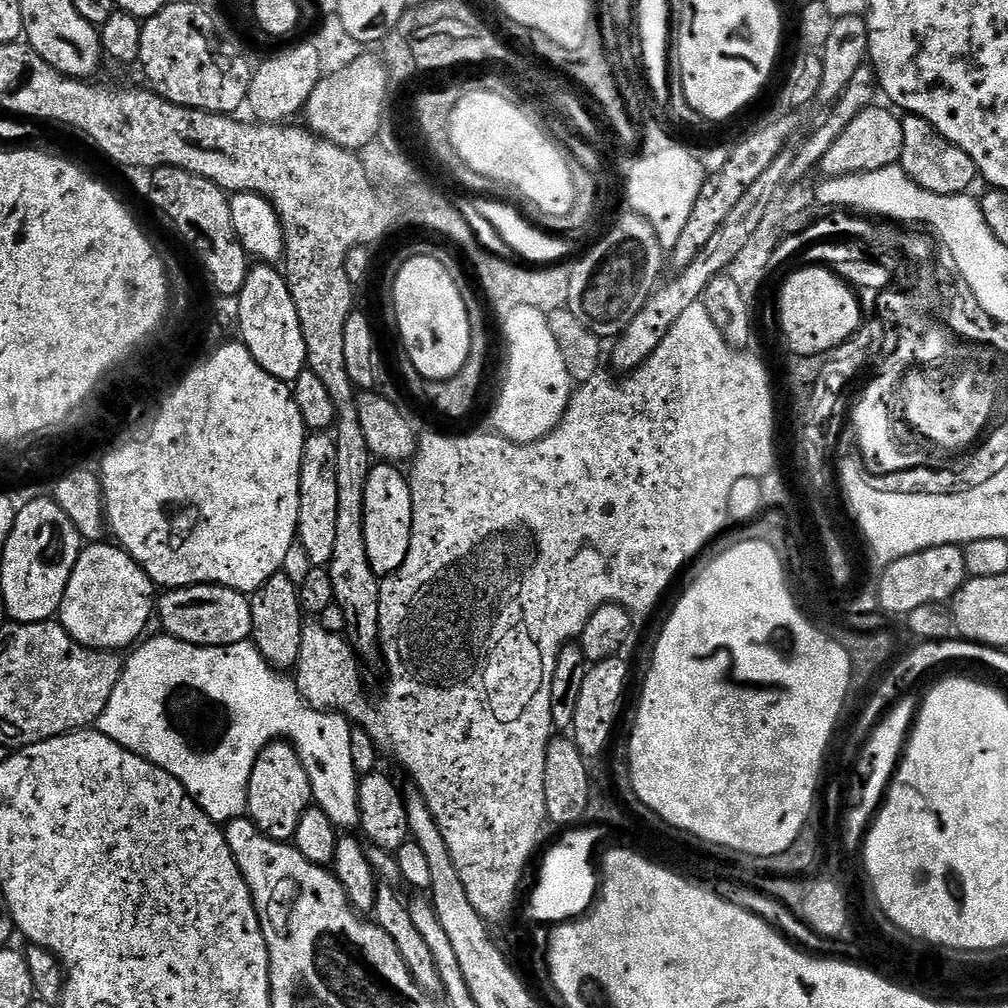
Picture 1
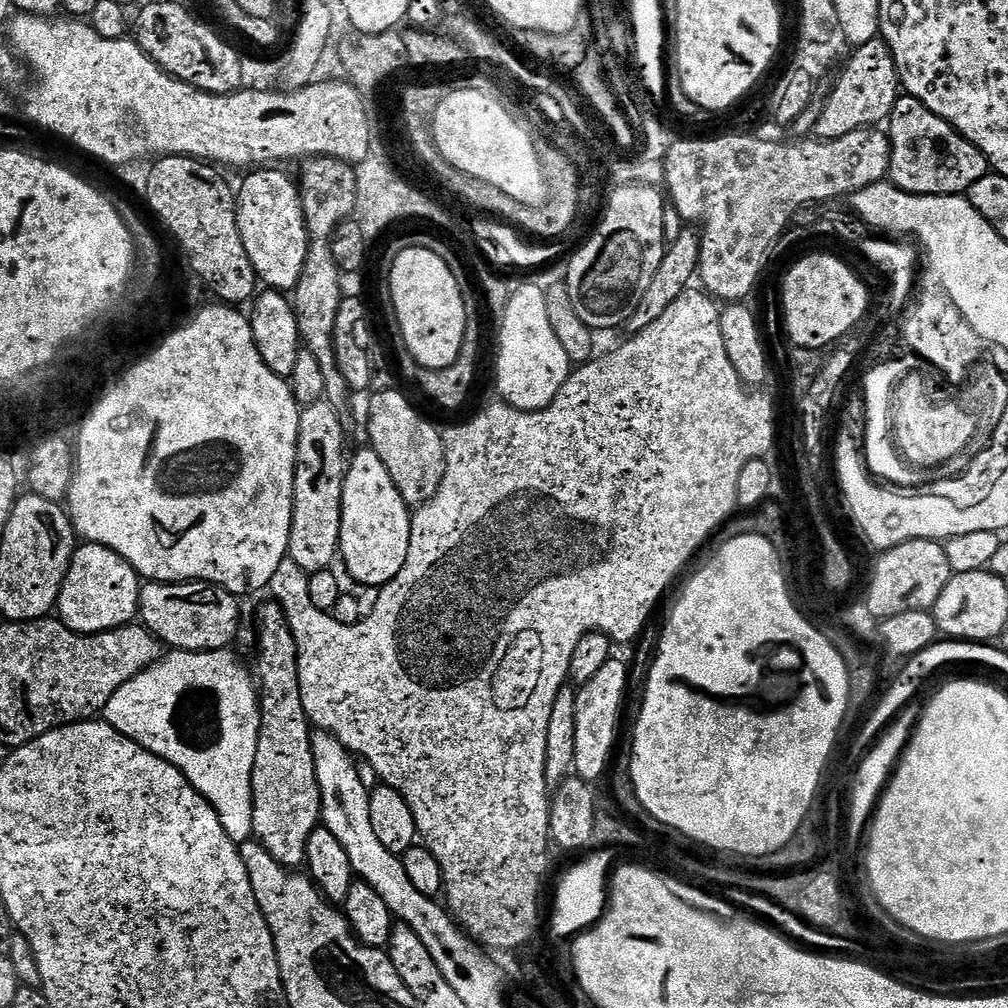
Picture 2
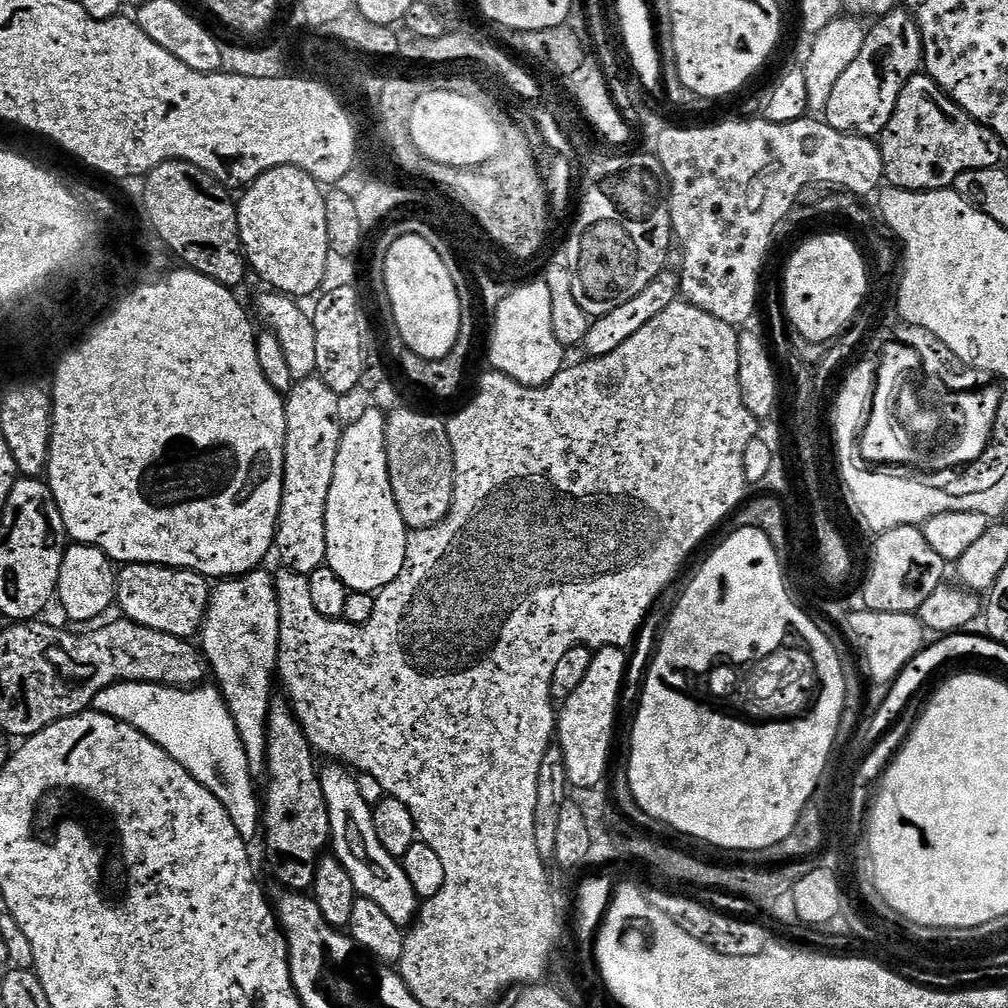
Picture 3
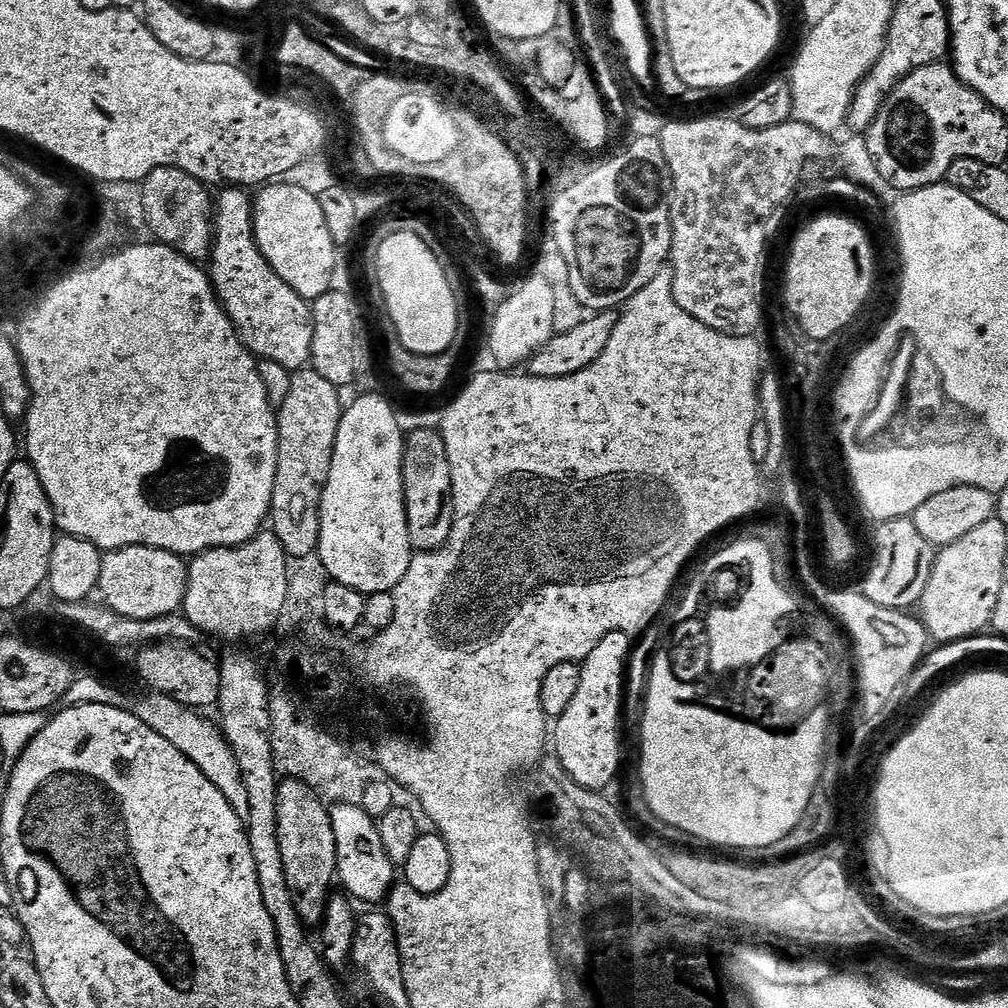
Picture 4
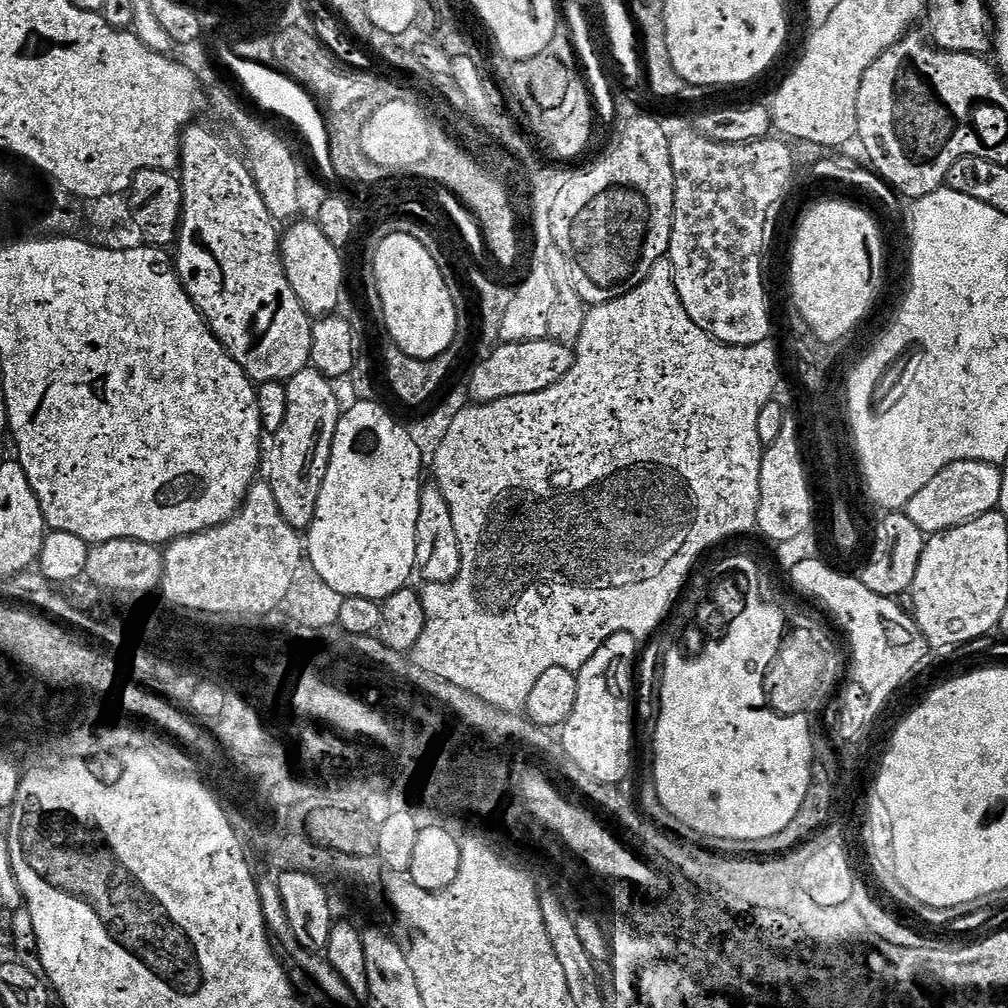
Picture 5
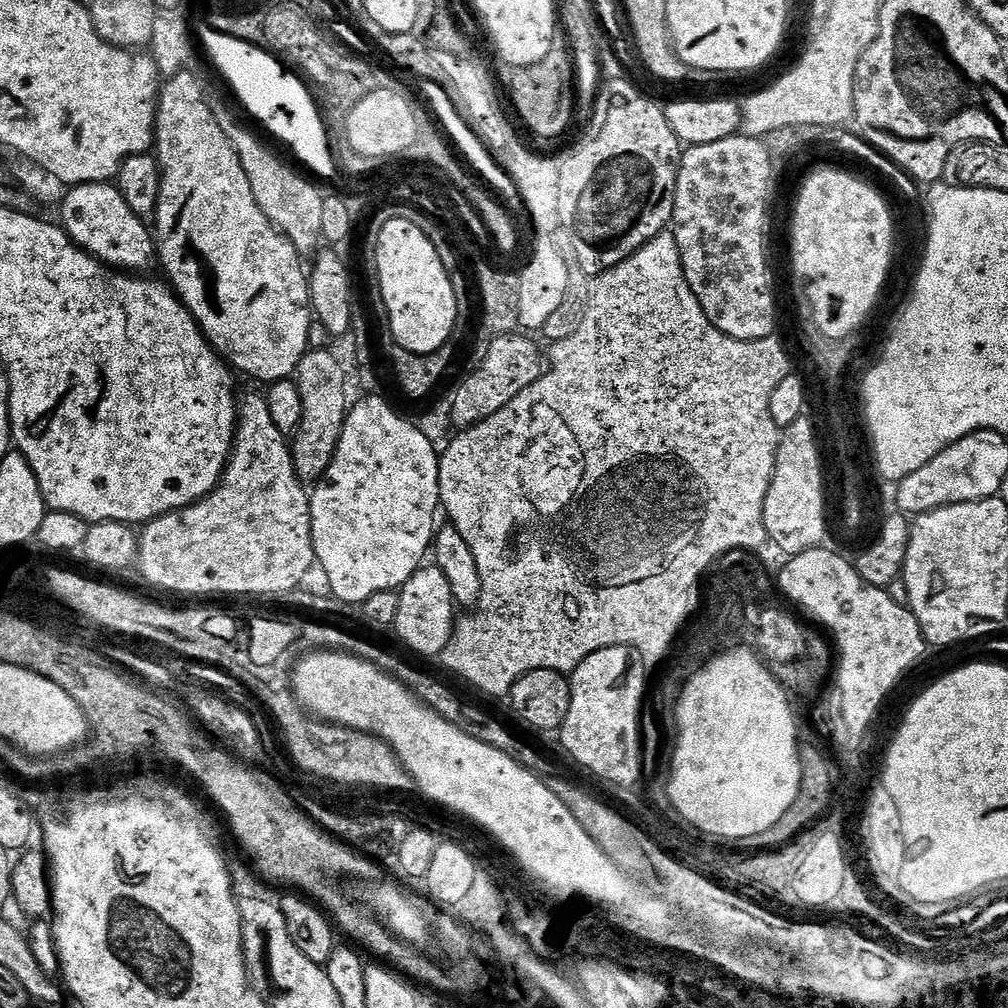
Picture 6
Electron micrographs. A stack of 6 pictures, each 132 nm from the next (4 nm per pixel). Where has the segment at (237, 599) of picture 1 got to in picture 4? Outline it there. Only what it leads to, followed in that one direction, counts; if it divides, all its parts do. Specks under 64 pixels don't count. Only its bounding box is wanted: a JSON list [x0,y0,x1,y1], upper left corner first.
[99,546,188,620]

